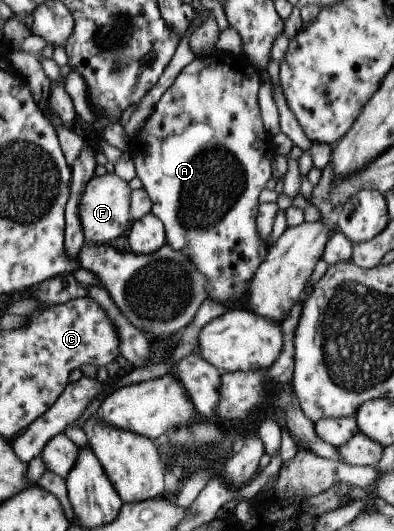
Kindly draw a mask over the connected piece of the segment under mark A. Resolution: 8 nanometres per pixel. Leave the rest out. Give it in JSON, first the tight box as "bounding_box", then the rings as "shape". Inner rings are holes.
{"bounding_box":[128,51,276,302],"shape":[[[212,51],[195,57],[161,96],[140,131],[130,138],[128,147],[136,176],[151,199],[150,212],[164,224],[166,243],[189,256],[193,266],[207,280],[208,298],[217,302],[242,302],[268,251],[266,241],[261,240],[257,232],[255,218],[260,205],[259,194],[272,178],[272,157],[276,151],[259,108],[257,94],[261,83],[259,68],[248,62],[244,53],[234,56]]]}

